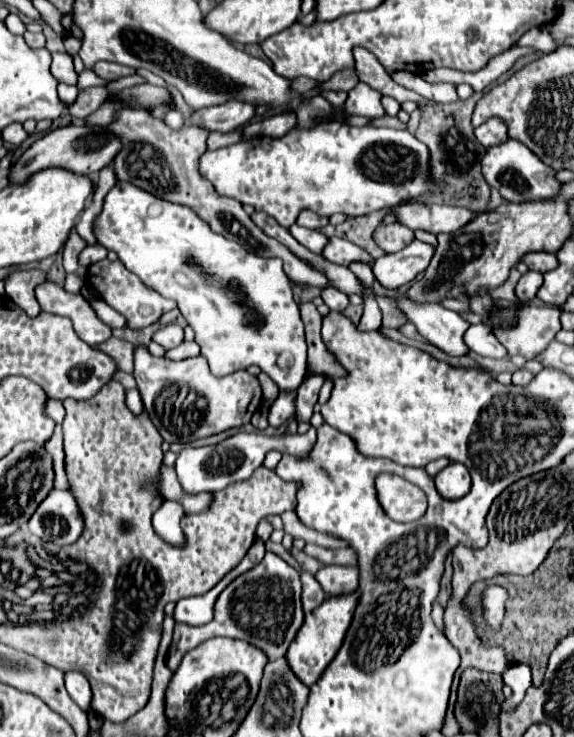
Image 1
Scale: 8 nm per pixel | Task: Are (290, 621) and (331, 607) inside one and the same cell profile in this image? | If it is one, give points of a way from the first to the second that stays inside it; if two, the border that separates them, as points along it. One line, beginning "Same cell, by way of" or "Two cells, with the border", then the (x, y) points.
Two cells, with the border (286, 656), (288, 648), (290, 648), (290, 644), (295, 640), (296, 634), (299, 632), (301, 625), (304, 623), (304, 614)

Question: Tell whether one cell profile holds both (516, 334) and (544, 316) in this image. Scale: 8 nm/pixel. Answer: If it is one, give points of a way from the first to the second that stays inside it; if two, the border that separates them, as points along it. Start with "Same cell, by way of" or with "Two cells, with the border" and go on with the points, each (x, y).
Same cell, by way of (531, 332)

